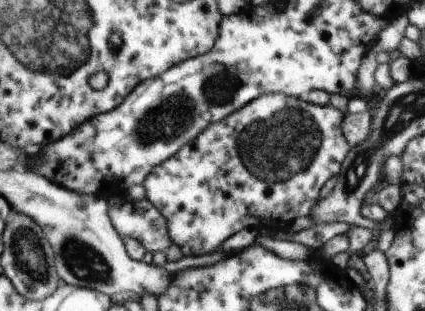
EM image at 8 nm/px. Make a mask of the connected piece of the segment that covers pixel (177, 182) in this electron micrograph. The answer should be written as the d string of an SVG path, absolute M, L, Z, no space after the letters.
M283 93L261 95L253 102L246 104L245 107L240 108L239 112L235 112L235 116L227 116L227 120L222 120L223 124L211 124L207 128L207 132L203 131L193 143L186 144L181 151L171 156L170 159L158 164L142 185L149 202L165 216L168 234L172 242L181 248L181 254L184 257L206 255L215 252L229 236L233 236L235 232L239 232L243 228L265 229L269 232L278 233L280 230L286 230L295 218L307 216L311 212L313 204L317 202L323 184L331 176L339 174L339 168L342 168L342 163L345 162L348 155L350 142L345 140L345 134L341 134L341 120L343 120L341 114L343 113L331 104L315 105L302 99L285 96Z

